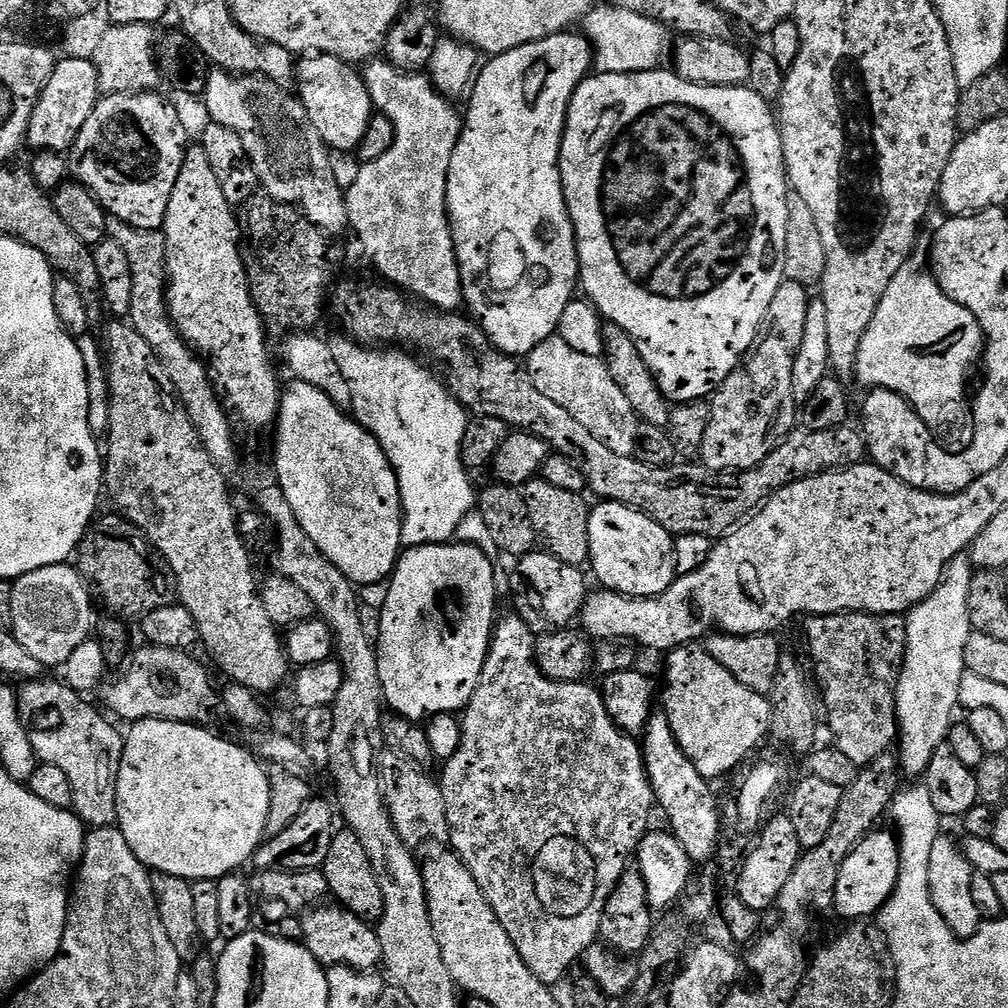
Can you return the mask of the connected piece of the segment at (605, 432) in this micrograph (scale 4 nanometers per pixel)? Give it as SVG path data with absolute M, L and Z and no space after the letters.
M557 334L546 338L546 342L526 357L526 371L534 386L538 386L538 394L546 394L546 398L558 402L562 410L567 410L576 421L582 422L582 426L586 426L598 442L614 450L614 454L632 456L638 417L618 382L610 378L610 370L601 357L578 354L578 350L566 346L564 339Z

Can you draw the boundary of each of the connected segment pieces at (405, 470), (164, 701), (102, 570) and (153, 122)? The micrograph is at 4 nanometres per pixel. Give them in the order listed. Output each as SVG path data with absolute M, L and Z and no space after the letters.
M344 334L337 340L333 339L331 346L342 375L350 386L351 415L357 424L361 424L380 443L390 466L396 471L402 509L401 545L409 549L421 548L427 544L449 543L478 500L477 489L472 489L472 484L468 481L469 469L460 461L462 434L466 434L469 413L452 397L447 383L441 377L439 380L427 363L421 362L407 351L381 350L376 346L357 344Z
M143 647L131 653L130 659L123 665L124 673L113 684L105 683L99 689L98 696L104 699L105 706L109 708L107 711L117 721L164 719L188 724L206 721L208 711L218 704L218 690L216 694L207 670L192 657L193 653L188 650Z
M119 514L111 515L101 515L84 533L74 560L75 567L90 585L91 591L98 600L100 595L101 602L112 611L109 613L113 617L128 622L139 621L154 610L177 603L174 577L163 556L148 543L148 537L136 525Z
M128 92L125 96L105 95L96 103L94 114L86 118L86 126L82 126L66 159L71 179L88 190L111 219L154 232L163 229L166 206L170 206L170 194L174 182L178 182L178 170L182 170L189 147L188 128L174 105L167 104L160 94Z

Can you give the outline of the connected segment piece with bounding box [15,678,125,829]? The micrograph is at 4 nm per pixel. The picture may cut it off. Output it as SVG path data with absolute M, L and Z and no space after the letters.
M29 679L27 682L21 683L24 685L15 693L18 714L26 734L30 738L30 746L36 751L39 763L58 766L58 770L62 770L62 774L66 774L66 778L70 778L72 808L78 813L79 819L83 820L89 829L111 828L116 823L115 786L119 764L122 762L125 737L121 730L119 732L115 728L117 725L107 715L104 717L92 712L91 706L84 701L87 699L81 693L68 688L59 679L44 679Z

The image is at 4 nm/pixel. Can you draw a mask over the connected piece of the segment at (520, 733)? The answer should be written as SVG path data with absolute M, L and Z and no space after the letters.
M509 614L508 617L501 619L499 623L492 629L492 645L488 648L488 657L482 666L482 674L478 686L474 690L472 700L468 703L467 708L462 713L460 720L460 745L458 750L443 765L444 773L438 776L440 793L444 799L446 806L446 822L448 823L448 840L452 844L451 851L460 857L460 861L468 867L470 874L474 874L474 882L478 882L478 886L482 890L482 894L490 902L490 906L494 910L494 914L498 918L498 922L502 922L502 926L506 930L506 934L510 934L510 942L514 942L514 946L518 950L518 954L522 954L522 962L526 962L526 966L530 969L538 979L546 985L556 986L556 983L567 974L572 968L572 963L579 961L589 947L597 943L600 934L600 923L602 922L602 914L606 902L610 898L610 894L614 890L614 886L618 882L618 878L622 878L622 874L628 871L630 861L637 855L637 848L645 833L649 831L648 819L654 812L654 799L652 795L651 782L648 781L647 770L644 764L644 755L641 752L641 745L637 743L633 737L627 736L625 732L621 732L616 727L614 721L610 718L610 714L606 714L606 706L604 699L600 697L599 691L595 687L591 688L588 682L577 682L574 684L559 684L553 680L548 680L540 673L540 668L536 665L536 646L534 643L534 634L526 626L526 622L522 622L522 618L515 614Z

